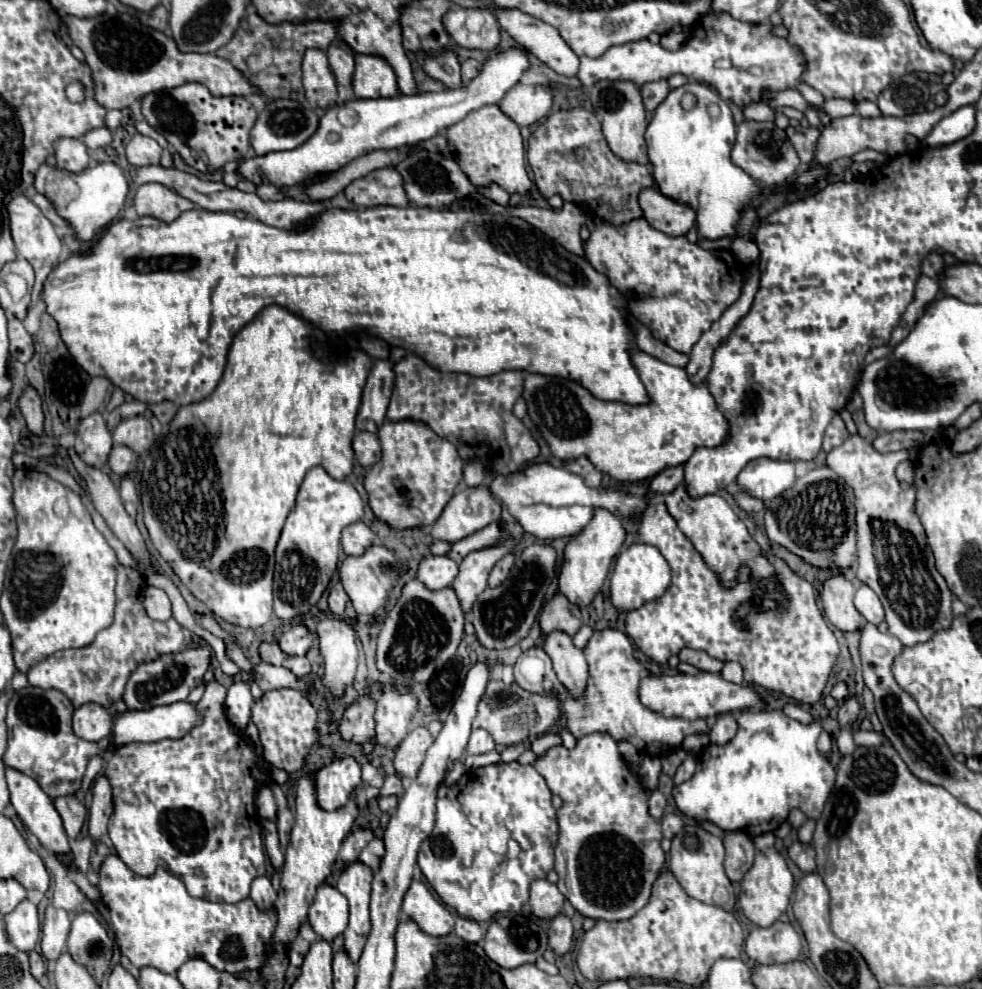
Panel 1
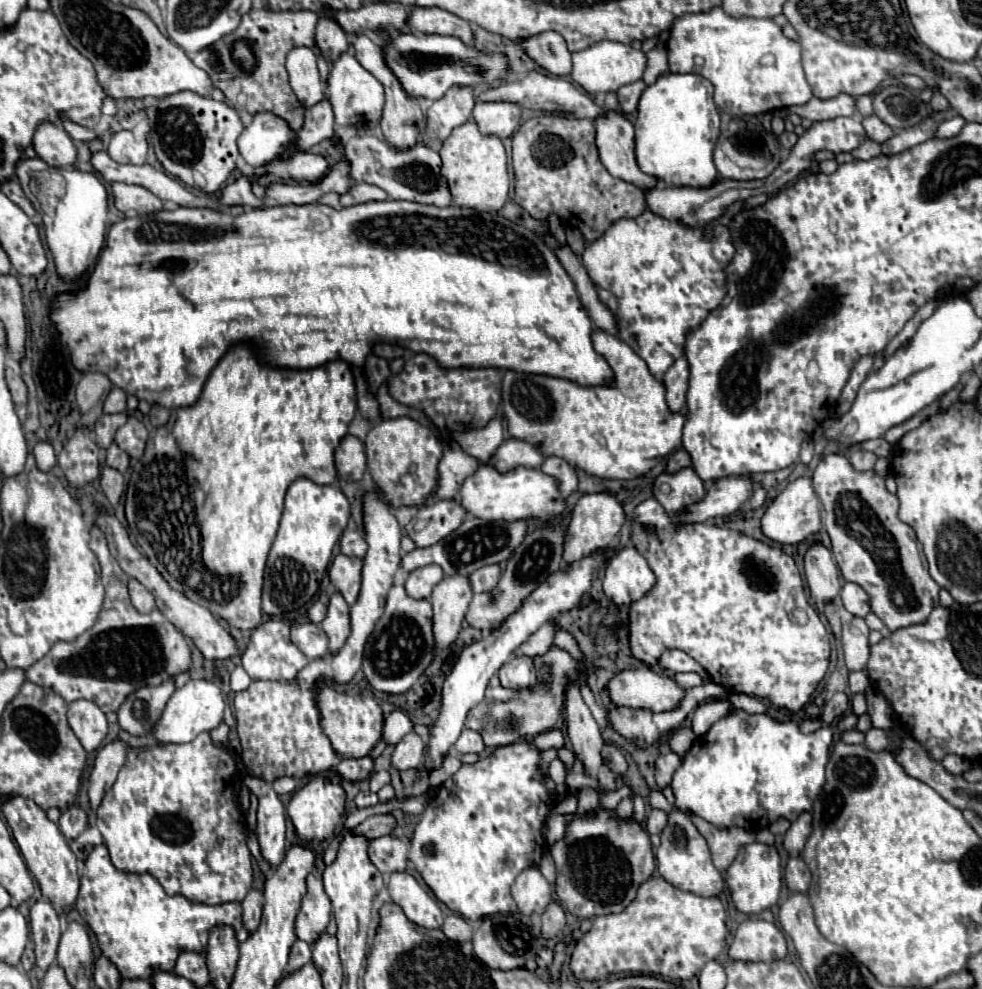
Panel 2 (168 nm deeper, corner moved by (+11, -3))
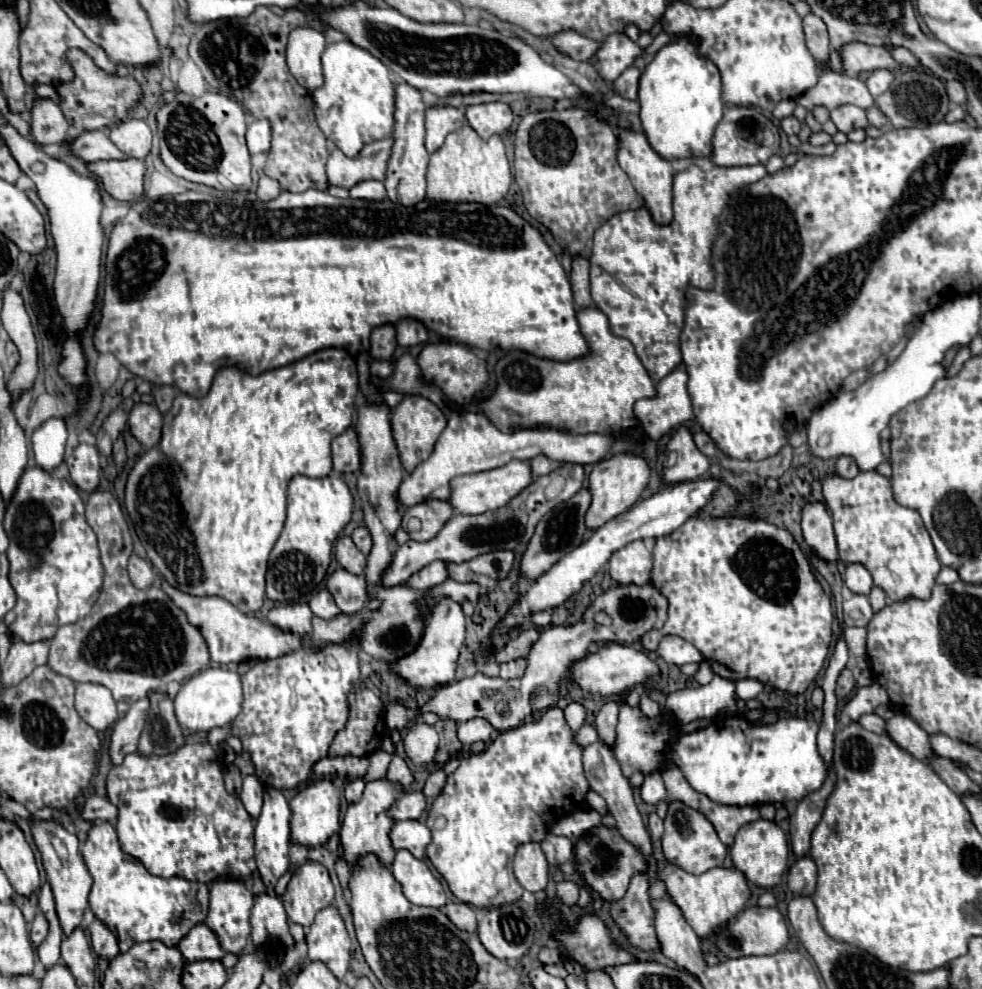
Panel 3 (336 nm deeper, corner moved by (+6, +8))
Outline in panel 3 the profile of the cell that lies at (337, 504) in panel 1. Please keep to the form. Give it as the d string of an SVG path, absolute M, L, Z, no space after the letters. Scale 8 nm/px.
M334 470L328 477L320 479L312 479L306 475L292 477L288 485L288 517L268 561L268 599L298 603L308 599L318 589L332 559L332 543L338 539L352 517L352 505L352 493L343 475Z

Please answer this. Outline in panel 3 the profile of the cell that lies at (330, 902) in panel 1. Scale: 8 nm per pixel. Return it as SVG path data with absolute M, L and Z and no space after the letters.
M308 861L294 869L282 903L286 907L288 919L310 927L320 909L330 907L334 901L334 885L322 863Z

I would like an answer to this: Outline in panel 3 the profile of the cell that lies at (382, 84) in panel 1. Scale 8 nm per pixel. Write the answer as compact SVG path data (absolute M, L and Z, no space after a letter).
M344 39L326 47L322 55L322 69L324 85L312 93L316 123L340 151L354 157L366 143L384 139L392 133L394 79L380 59Z

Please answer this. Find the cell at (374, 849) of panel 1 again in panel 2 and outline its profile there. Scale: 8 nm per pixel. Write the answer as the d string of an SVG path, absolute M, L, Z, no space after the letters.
M381 836L377 840L371 840L369 858L383 874L391 874L391 872L407 868L407 864L409 864L407 850L409 850L409 846L403 838Z

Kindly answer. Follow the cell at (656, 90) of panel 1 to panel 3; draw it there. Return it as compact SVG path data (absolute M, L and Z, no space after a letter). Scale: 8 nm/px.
M628 67L616 81L614 81L614 91L622 95L624 99L638 99L638 83L640 83L640 69L638 67Z

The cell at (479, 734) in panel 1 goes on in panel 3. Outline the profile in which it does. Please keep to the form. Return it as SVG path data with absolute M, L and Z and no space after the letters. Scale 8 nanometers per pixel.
M480 717L458 725L458 739L462 741L464 747L470 747L476 741L488 741L490 733L492 733L490 723L486 719L480 719Z

